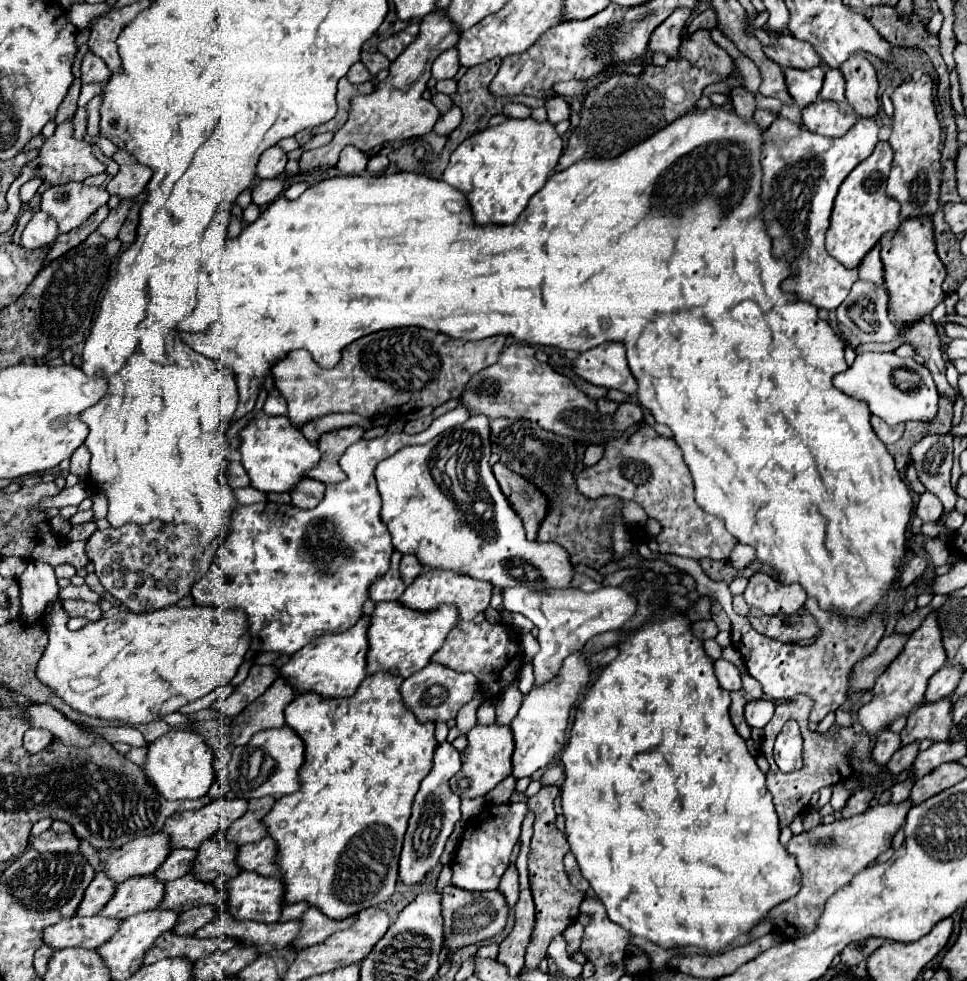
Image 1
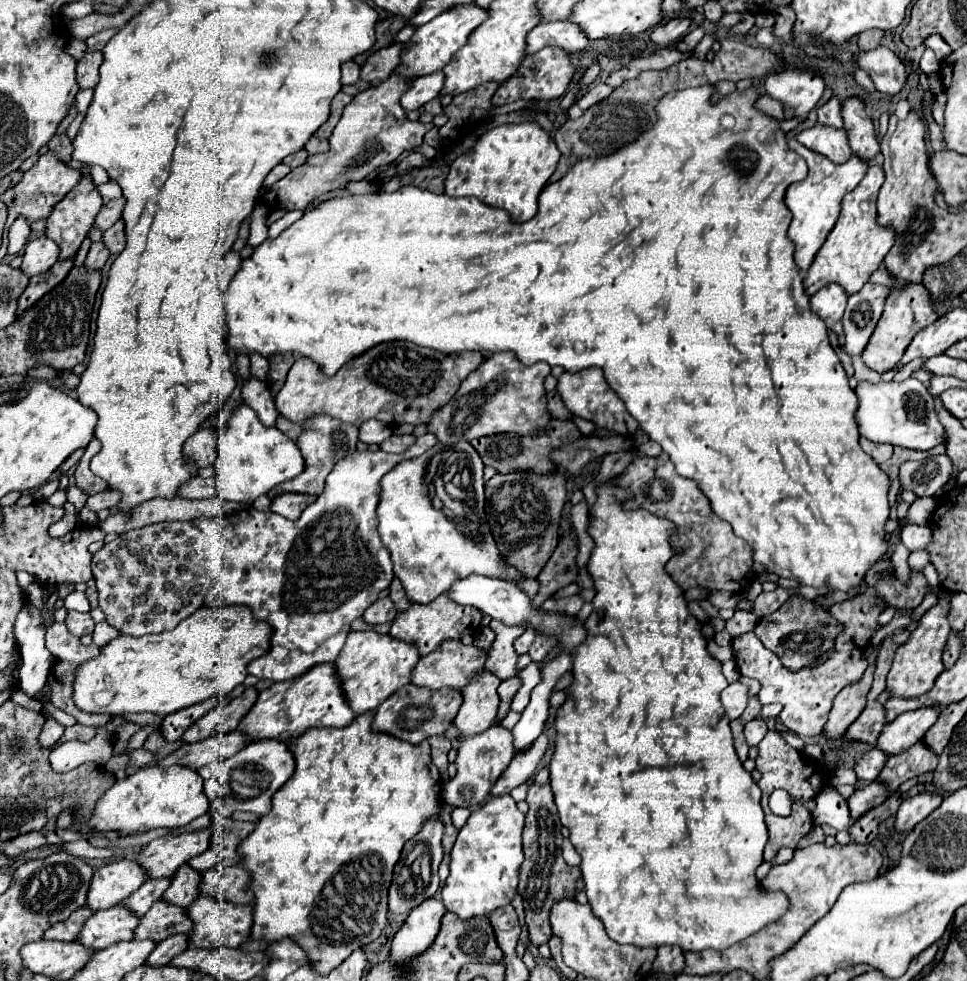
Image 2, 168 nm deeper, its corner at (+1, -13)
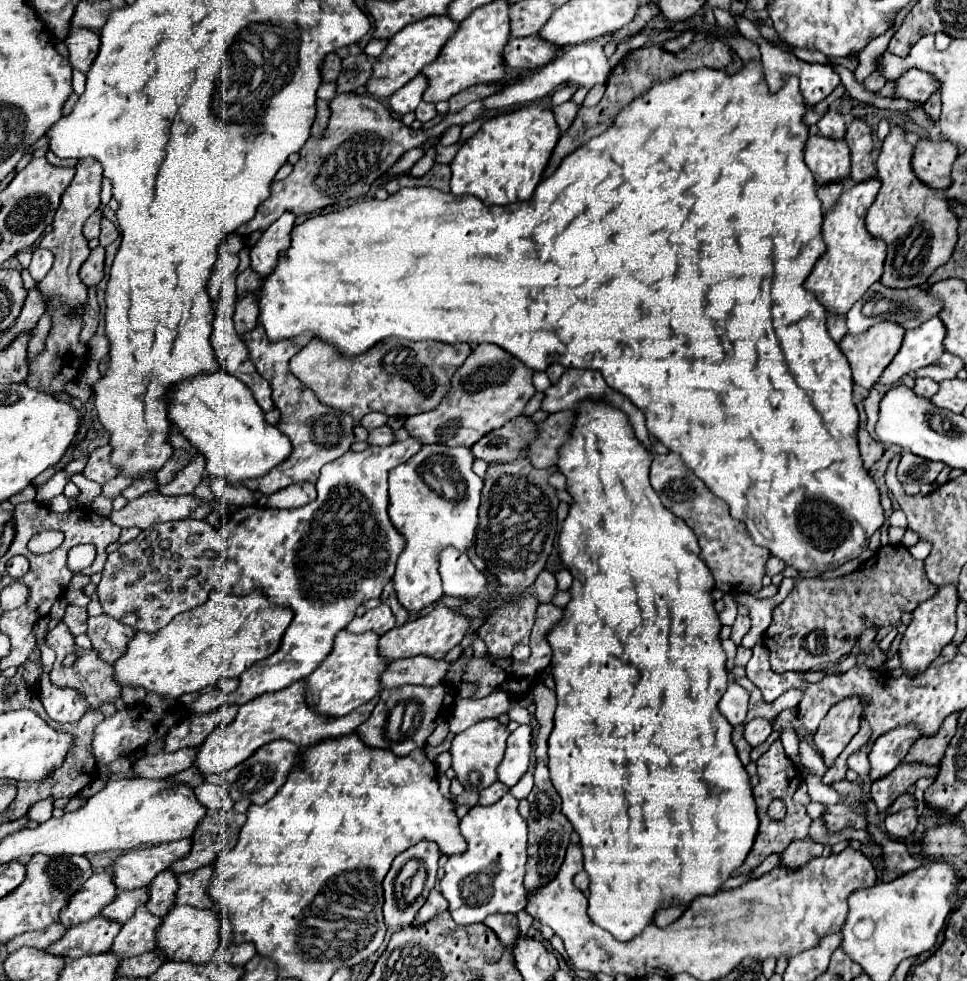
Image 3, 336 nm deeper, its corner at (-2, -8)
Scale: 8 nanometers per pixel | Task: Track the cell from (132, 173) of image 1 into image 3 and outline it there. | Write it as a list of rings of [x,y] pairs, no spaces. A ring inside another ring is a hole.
[[[99,210],[93,212],[93,214],[87,218],[87,222],[85,222],[85,226],[83,226],[83,236],[85,236],[87,240],[93,240],[93,238],[99,236],[99,222],[101,222],[101,212],[99,212]]]

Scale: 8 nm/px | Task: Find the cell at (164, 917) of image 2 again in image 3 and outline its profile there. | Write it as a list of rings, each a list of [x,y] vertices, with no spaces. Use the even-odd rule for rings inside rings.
[[[139,906],[137,912],[129,922],[121,926],[121,932],[117,934],[111,954],[115,954],[119,960],[133,958],[139,954],[145,954],[155,948],[155,930],[159,928],[161,918],[149,914],[145,906]]]

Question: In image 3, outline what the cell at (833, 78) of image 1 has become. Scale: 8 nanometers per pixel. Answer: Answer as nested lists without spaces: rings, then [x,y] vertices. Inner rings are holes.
[[[829,108],[827,114],[819,120],[817,126],[819,126],[819,134],[821,136],[833,138],[833,140],[843,140],[845,138],[845,132],[847,132],[845,118],[835,108]]]

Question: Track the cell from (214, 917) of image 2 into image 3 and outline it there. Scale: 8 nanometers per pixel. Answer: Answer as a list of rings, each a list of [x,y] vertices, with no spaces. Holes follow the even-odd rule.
[[[173,906],[157,928],[157,950],[165,960],[191,962],[191,964],[209,964],[215,952],[221,948],[221,920],[217,910],[199,910],[193,906]]]

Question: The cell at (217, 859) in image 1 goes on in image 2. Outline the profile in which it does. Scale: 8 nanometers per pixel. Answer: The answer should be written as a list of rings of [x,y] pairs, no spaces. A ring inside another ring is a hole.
[[[182,865],[178,873],[174,873],[172,885],[166,889],[164,899],[168,899],[174,905],[188,907],[198,897],[198,877],[202,877],[200,871],[190,869],[190,865]]]

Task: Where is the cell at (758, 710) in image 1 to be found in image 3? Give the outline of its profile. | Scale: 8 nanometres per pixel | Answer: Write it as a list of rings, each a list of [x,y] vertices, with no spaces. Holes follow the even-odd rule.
[[[753,718],[749,722],[745,722],[745,740],[751,744],[751,746],[759,746],[761,742],[767,740],[767,736],[773,732],[773,726],[769,720],[765,718]]]

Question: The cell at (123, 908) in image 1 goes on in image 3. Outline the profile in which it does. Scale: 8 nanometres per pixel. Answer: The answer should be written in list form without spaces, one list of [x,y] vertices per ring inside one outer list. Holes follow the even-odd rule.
[[[97,916],[75,928],[69,928],[61,940],[57,940],[47,948],[47,952],[53,956],[65,956],[65,958],[101,954],[109,950],[115,936],[119,934],[119,928],[121,924],[111,922],[103,916]]]

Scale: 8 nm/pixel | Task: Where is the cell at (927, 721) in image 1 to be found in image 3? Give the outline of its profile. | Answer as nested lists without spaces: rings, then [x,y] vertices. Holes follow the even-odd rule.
[[[899,764],[891,774],[871,784],[869,798],[875,802],[877,812],[887,812],[887,808],[905,794],[919,778],[935,778],[939,772],[937,766],[925,764]]]

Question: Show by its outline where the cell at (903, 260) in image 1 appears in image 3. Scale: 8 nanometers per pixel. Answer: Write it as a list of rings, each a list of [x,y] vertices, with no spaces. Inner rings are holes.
[[[881,322],[871,326],[861,336],[843,336],[839,348],[853,368],[853,382],[863,388],[871,388],[881,376],[883,368],[897,354],[903,334],[905,330],[899,324]]]

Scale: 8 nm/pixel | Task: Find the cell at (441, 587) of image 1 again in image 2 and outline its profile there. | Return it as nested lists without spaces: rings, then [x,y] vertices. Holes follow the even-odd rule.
[[[446,593],[438,595],[434,601],[422,605],[422,603],[412,603],[410,609],[402,611],[396,615],[390,627],[390,635],[408,643],[414,643],[420,651],[420,655],[432,653],[442,641],[446,639],[460,639],[462,635],[476,635],[480,629],[482,613],[470,605],[458,605],[450,601]]]

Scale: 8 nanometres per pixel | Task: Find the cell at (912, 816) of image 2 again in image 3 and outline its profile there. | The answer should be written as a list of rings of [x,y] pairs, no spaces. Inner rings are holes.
[[[907,808],[907,810],[895,812],[895,814],[887,814],[887,818],[885,818],[885,832],[893,840],[905,840],[905,838],[909,838],[915,828],[917,828],[915,808]]]

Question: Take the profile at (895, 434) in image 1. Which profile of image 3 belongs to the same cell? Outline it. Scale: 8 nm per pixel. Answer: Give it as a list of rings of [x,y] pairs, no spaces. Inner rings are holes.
[[[863,428],[863,430],[859,430],[859,434],[857,434],[857,438],[859,438],[859,450],[861,450],[861,458],[863,458],[863,466],[865,466],[865,470],[869,470],[881,456],[883,456],[883,452],[885,452],[885,448],[881,446],[881,444],[877,444],[871,436],[869,436],[869,432]]]

